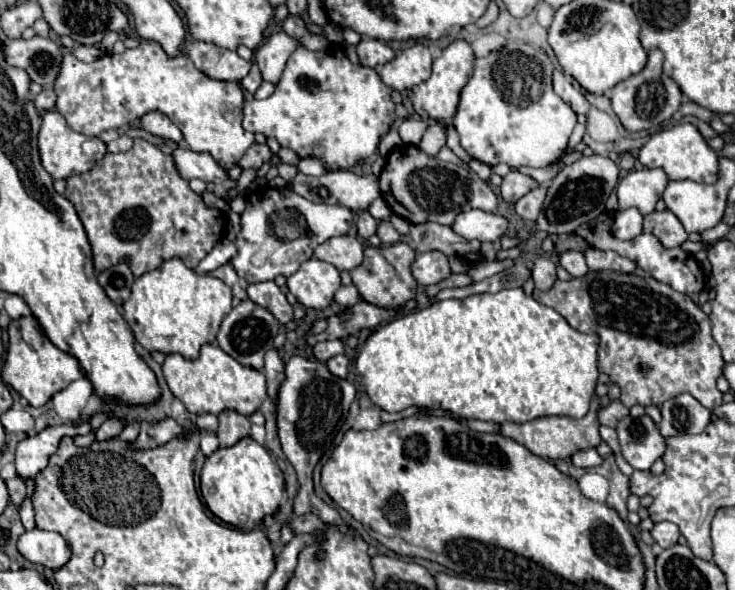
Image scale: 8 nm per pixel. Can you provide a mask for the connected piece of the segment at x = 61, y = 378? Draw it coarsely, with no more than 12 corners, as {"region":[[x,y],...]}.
{"region":[[35,316],[11,320],[3,382],[31,406],[81,376]]}

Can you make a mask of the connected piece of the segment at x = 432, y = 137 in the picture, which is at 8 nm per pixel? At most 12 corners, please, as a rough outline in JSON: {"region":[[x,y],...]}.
{"region":[[439,124],[423,134],[419,146],[425,154],[435,154],[447,142]]}

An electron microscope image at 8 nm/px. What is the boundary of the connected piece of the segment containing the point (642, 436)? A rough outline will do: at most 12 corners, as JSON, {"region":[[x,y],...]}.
{"region":[[647,414],[625,416],[615,430],[621,454],[649,470],[665,438]]}

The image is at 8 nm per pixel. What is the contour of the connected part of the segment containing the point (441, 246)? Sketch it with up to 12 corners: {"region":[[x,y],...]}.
{"region":[[437,222],[411,226],[417,252],[439,250],[445,256],[477,252],[467,242]]}

